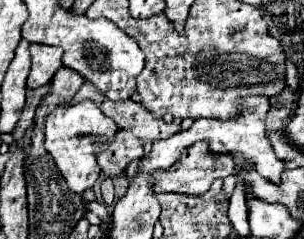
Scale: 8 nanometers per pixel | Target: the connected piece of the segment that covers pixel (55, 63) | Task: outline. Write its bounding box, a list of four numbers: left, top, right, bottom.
[27,43,63,88]

